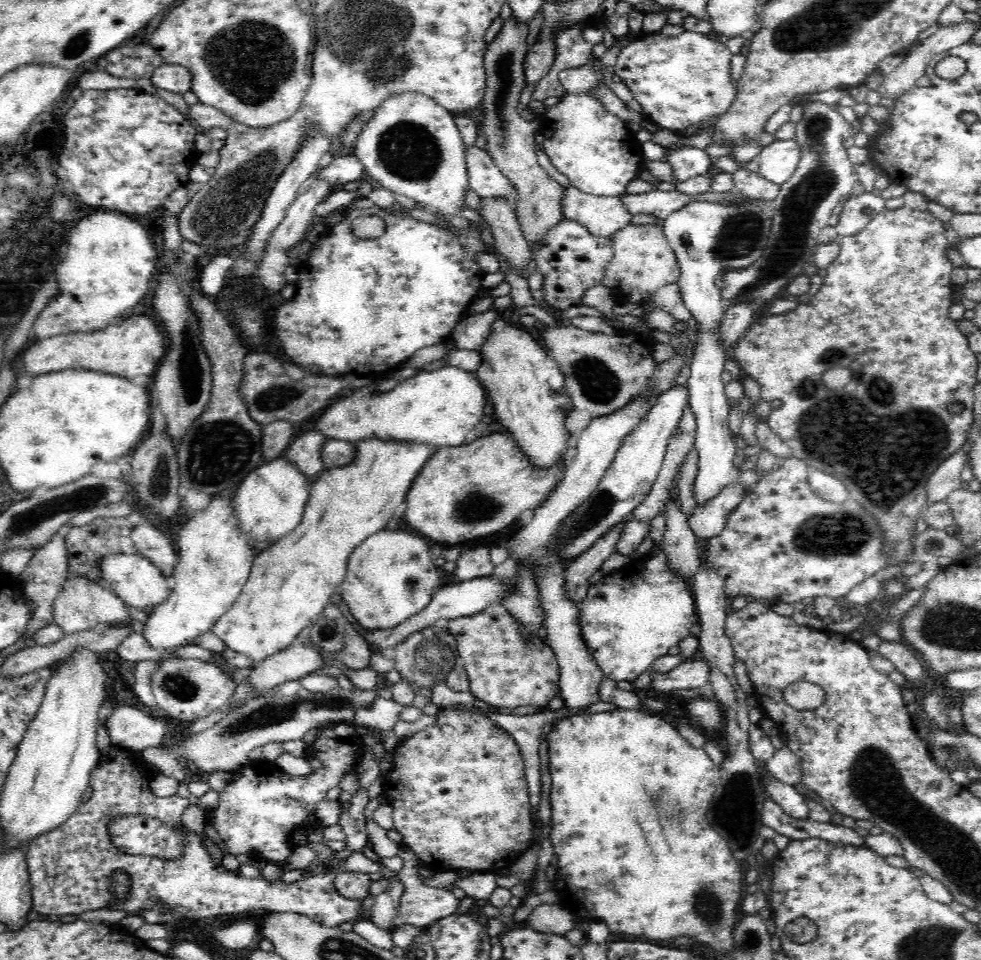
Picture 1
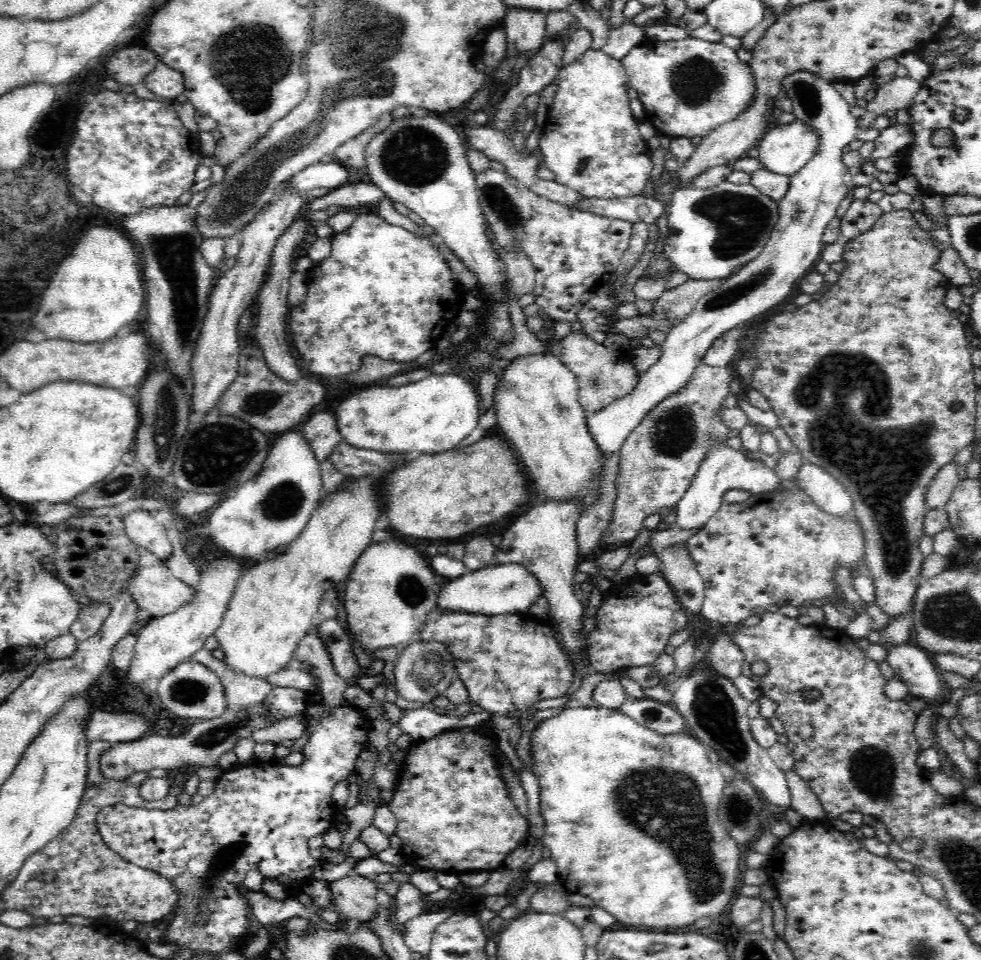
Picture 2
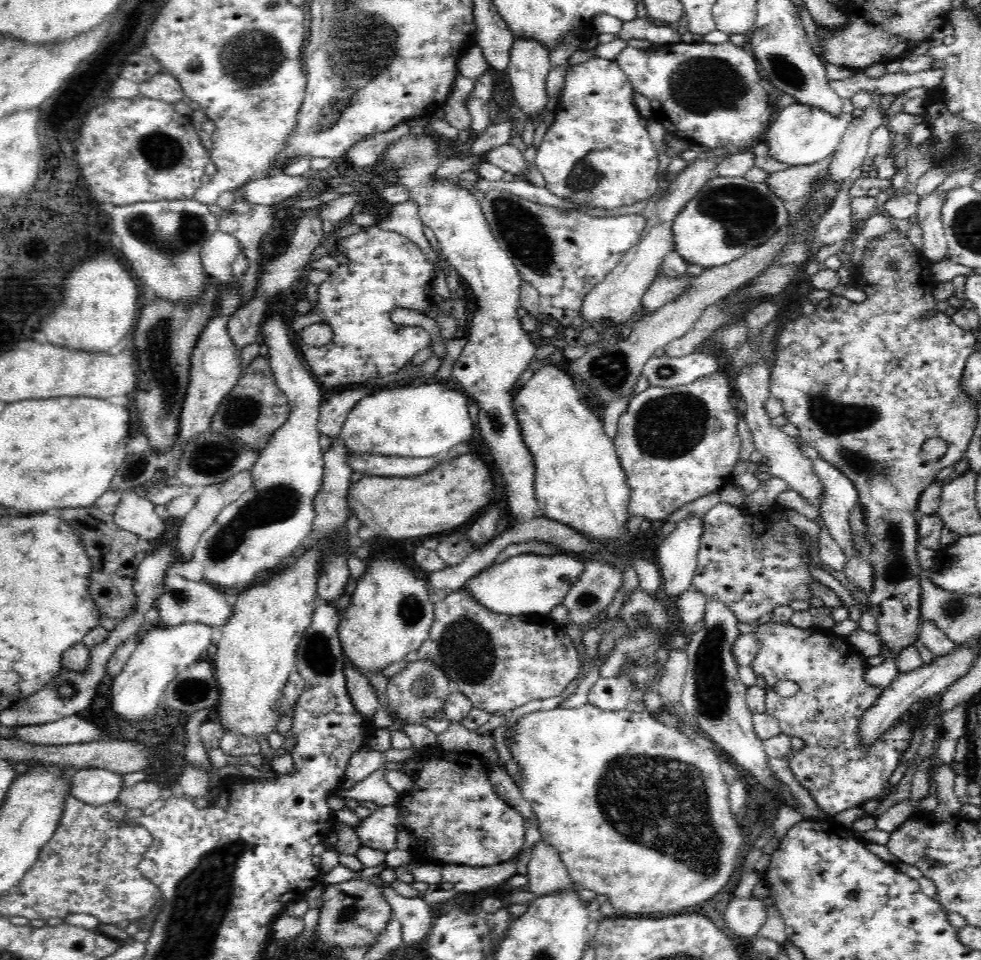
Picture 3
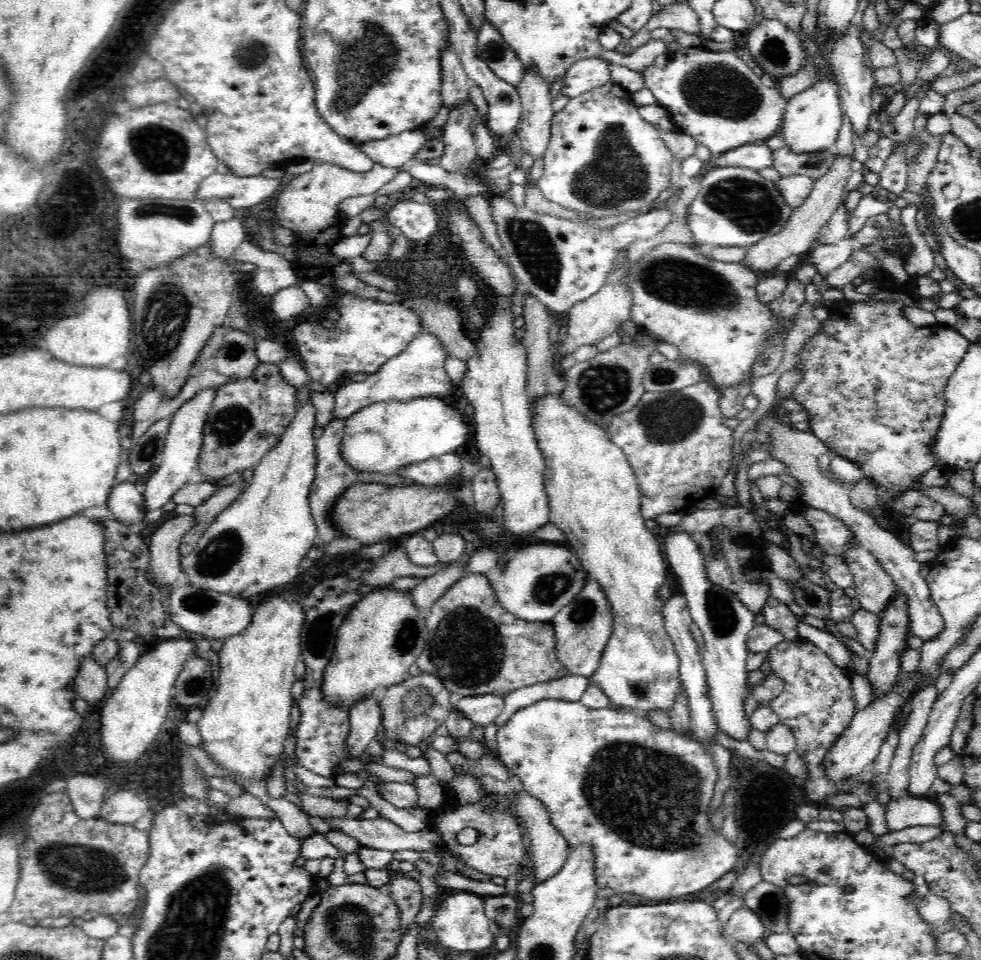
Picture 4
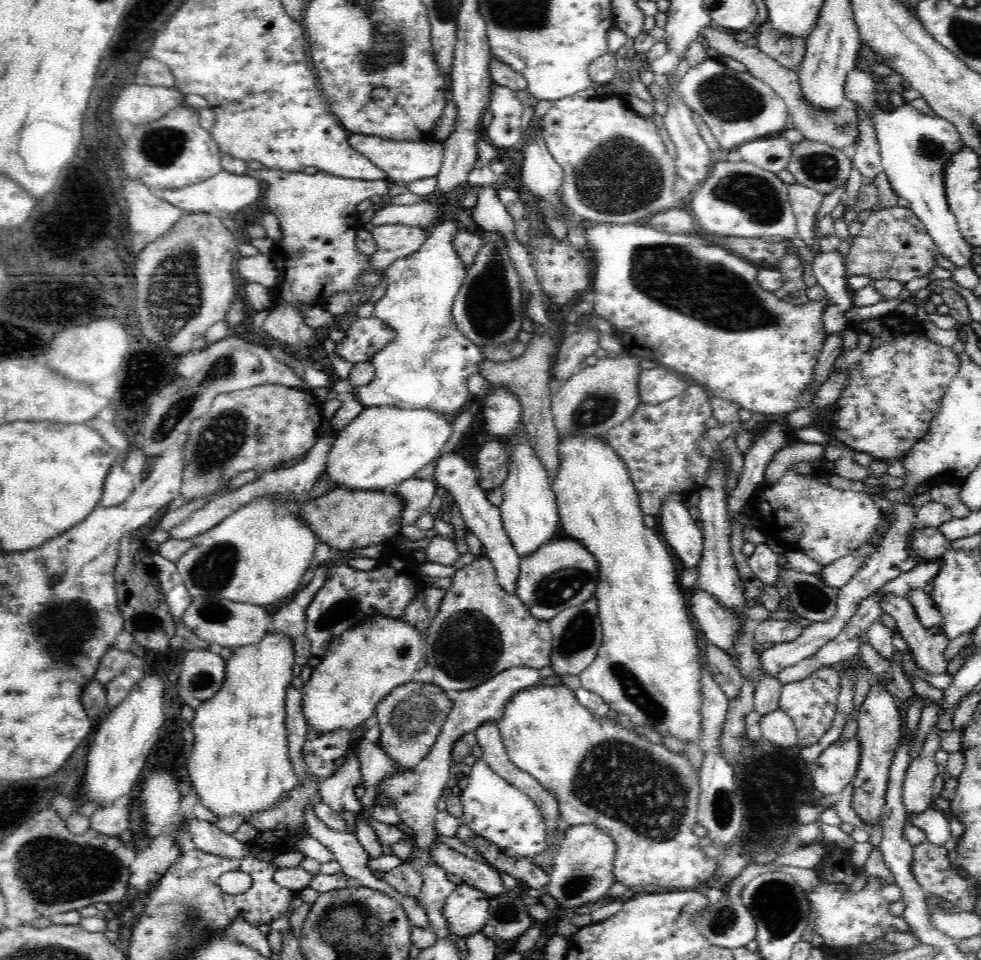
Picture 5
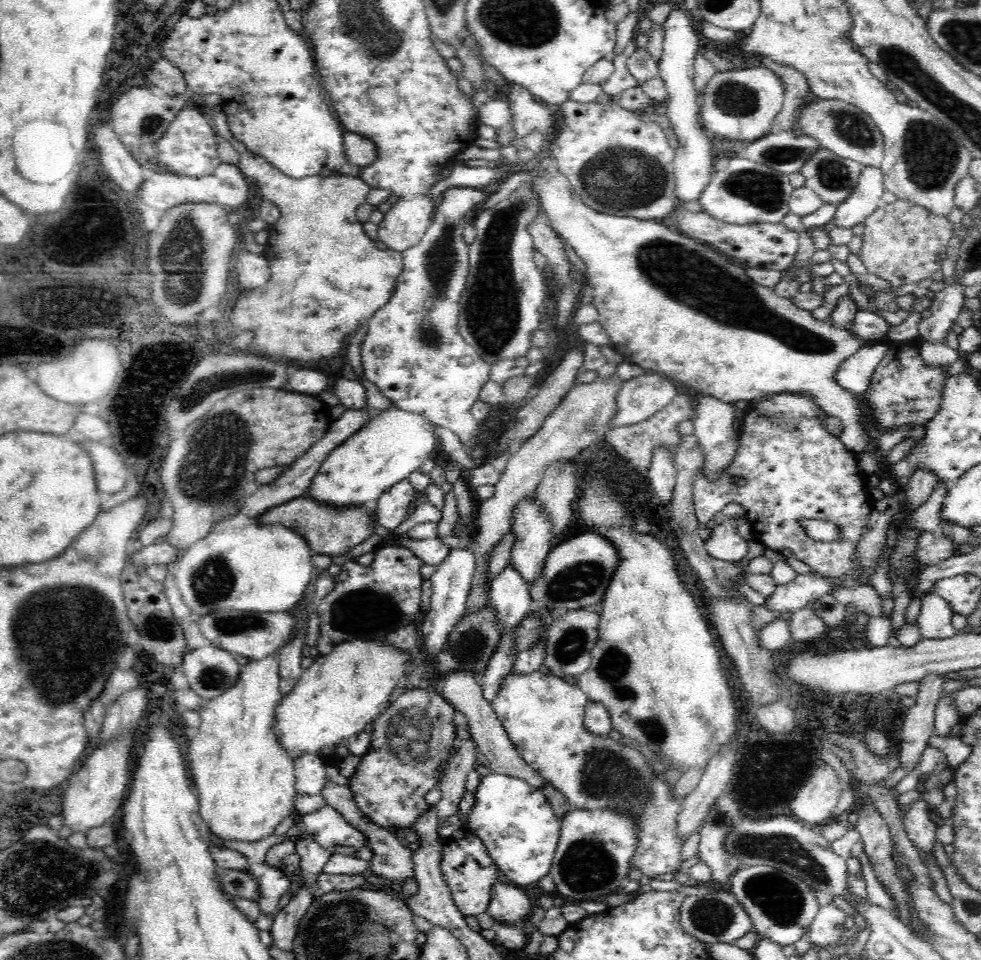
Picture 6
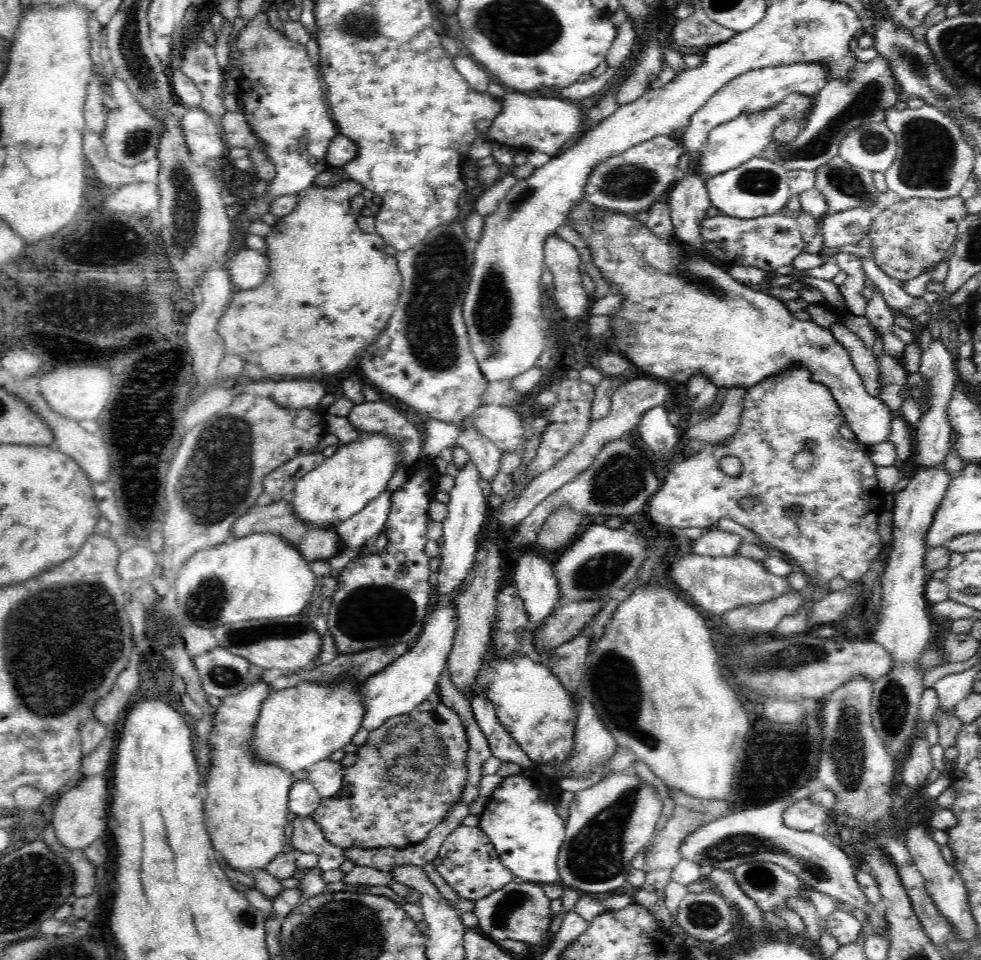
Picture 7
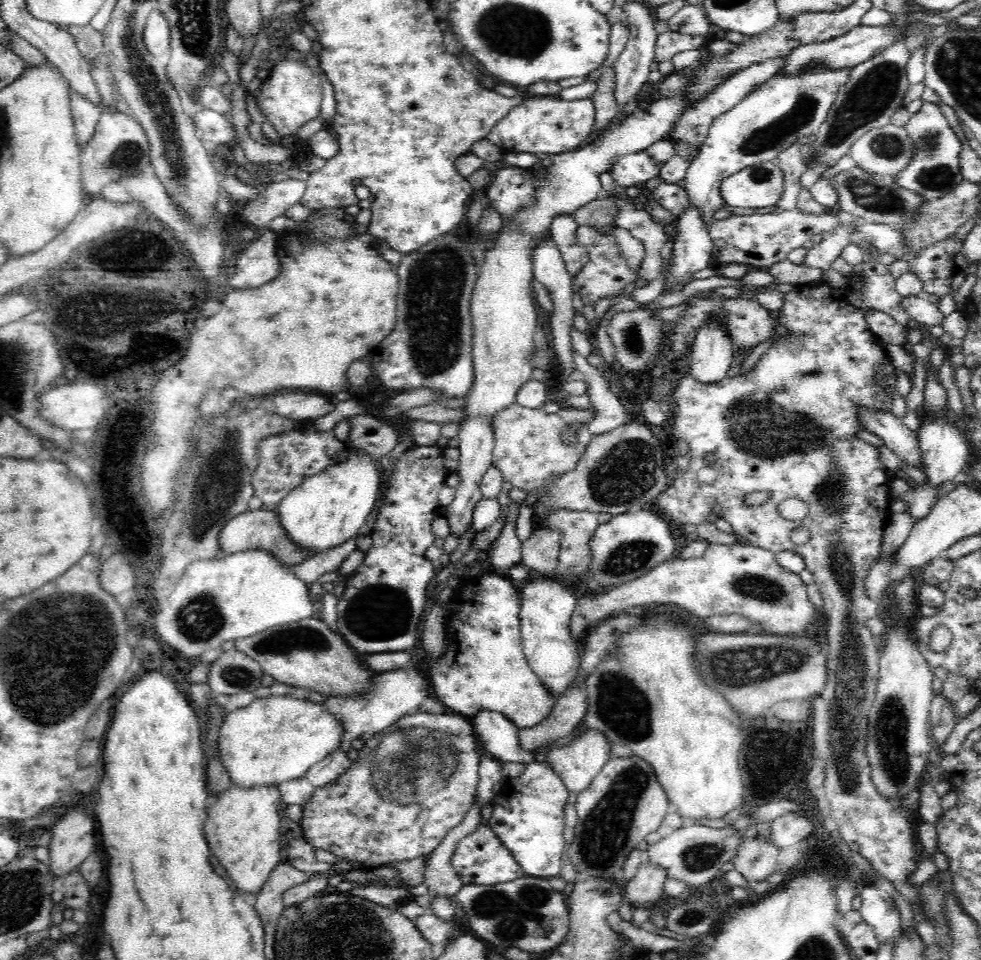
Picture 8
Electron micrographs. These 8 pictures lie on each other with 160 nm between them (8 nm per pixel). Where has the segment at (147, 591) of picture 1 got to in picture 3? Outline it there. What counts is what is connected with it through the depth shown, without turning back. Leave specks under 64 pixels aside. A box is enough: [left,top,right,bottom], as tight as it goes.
[154,573,234,629]

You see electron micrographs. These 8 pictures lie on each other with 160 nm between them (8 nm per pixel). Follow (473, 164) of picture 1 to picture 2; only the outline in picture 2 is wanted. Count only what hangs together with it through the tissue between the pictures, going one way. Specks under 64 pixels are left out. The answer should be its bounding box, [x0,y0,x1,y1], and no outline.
[476,169,632,325]

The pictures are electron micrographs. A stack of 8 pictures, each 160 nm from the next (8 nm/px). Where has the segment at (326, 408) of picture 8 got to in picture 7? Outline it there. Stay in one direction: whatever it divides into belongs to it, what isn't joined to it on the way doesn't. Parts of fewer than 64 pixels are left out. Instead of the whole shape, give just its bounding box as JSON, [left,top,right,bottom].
[271,377,328,414]

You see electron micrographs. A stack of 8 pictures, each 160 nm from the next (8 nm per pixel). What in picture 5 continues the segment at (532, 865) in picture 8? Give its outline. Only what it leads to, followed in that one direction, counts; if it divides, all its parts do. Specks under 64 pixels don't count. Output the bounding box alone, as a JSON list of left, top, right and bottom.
[460,758,548,860]

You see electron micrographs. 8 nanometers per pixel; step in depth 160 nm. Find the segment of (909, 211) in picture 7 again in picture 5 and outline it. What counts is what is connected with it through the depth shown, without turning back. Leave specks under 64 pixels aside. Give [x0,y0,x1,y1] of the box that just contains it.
[845,206,938,282]

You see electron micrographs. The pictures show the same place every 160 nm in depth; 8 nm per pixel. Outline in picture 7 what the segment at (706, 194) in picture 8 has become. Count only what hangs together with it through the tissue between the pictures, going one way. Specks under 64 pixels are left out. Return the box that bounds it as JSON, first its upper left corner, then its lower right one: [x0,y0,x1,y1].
[695,92,817,181]

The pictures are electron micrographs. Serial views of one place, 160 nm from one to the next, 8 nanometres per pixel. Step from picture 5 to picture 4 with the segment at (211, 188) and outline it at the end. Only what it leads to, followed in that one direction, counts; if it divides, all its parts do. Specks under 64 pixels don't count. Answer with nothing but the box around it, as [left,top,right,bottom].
[196,172,283,212]

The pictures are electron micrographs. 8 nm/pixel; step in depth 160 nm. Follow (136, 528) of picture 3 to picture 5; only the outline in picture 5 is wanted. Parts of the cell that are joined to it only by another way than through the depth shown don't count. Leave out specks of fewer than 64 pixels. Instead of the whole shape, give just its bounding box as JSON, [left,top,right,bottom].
[100,461,137,507]

